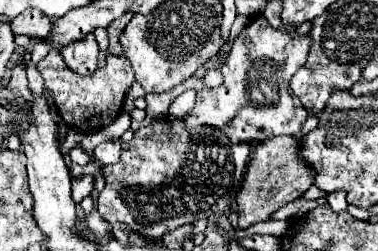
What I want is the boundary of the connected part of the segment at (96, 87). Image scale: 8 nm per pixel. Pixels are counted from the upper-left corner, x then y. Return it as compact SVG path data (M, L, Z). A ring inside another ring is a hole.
M51 50L37 64L37 70L41 72L41 76L45 80L45 86L53 92L53 98L55 98L55 104L59 108L61 118L71 128L77 128L83 132L97 130L97 128L113 122L115 116L121 112L127 90L135 82L131 62L125 56L113 56L113 54L107 56L107 66L97 68L93 72L93 76L81 76L81 74L73 72L71 68L67 68L59 50Z

